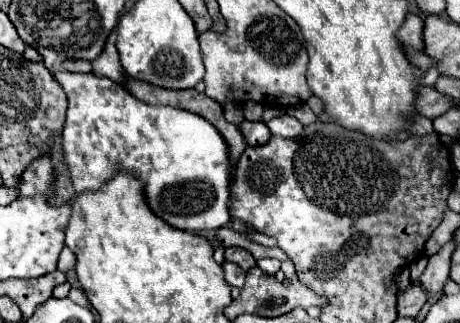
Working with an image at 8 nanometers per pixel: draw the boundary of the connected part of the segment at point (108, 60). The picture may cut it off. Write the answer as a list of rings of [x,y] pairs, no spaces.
[[[112,31],[112,35],[108,37],[102,55],[96,61],[92,61],[92,73],[98,77],[108,77],[116,83],[122,83],[124,81],[124,69],[118,61],[118,51],[116,51],[114,41],[116,41],[116,31]]]

